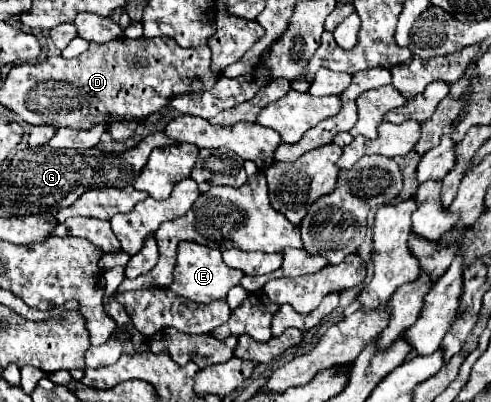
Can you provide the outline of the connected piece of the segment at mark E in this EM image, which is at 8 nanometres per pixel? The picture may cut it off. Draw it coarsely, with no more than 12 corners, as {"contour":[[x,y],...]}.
{"contour":[[180,242],[174,294],[226,300],[242,274],[220,250]]}

